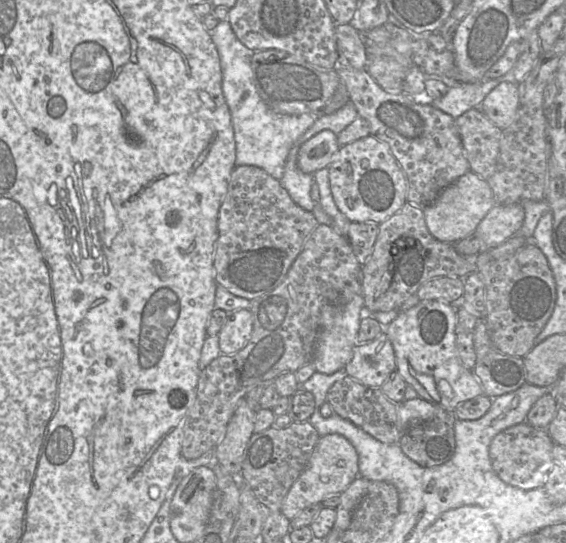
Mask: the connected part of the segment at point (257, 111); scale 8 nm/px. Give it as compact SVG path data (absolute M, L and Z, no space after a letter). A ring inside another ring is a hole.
M228 20L219 21L209 35L220 61L222 89L232 121L235 166L256 166L280 180L291 148L313 125L318 113L289 115L271 110L260 97L254 83L252 69L254 51L236 37Z

